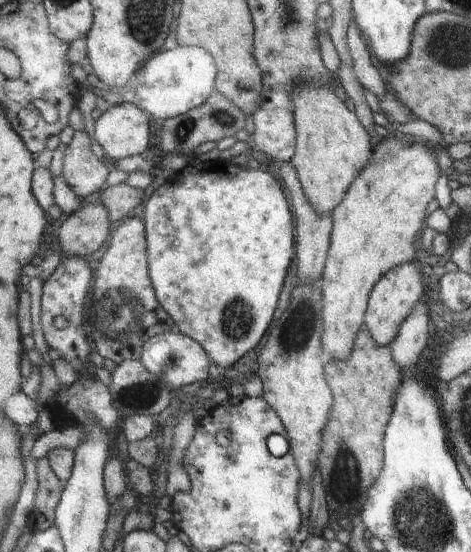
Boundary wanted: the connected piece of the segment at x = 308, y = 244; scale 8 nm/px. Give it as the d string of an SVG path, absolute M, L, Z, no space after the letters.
M291 161L279 166L279 178L287 186L288 196L291 197L291 206L295 213L295 226L298 227L298 257L299 276L301 280L315 280L319 278L321 270L325 270L329 259L329 236L333 236L333 216L329 213L319 213L315 206L311 206L303 194L303 186L298 178L298 172Z

